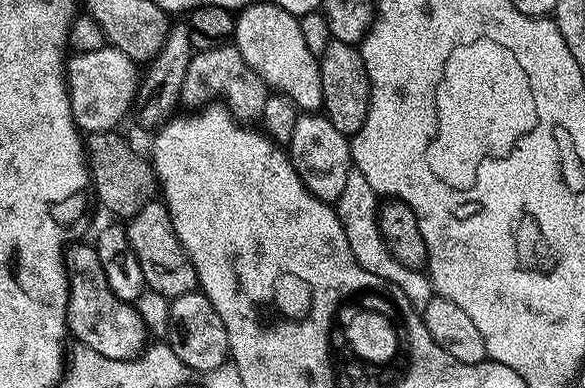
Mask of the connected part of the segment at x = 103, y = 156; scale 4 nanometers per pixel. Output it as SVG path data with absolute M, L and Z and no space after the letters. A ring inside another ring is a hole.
M91 133L85 139L85 156L89 172L89 183L93 195L103 202L107 211L120 215L120 220L130 220L146 203L152 202L157 195L157 180L155 168L151 166L150 158L138 155L131 147L115 140L111 133Z

